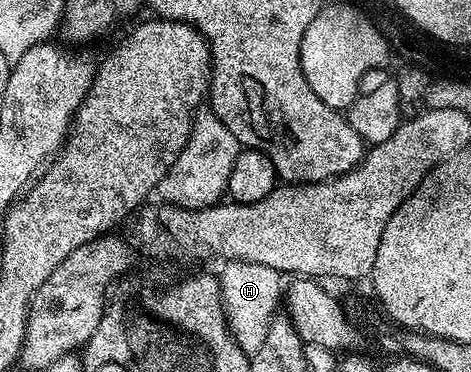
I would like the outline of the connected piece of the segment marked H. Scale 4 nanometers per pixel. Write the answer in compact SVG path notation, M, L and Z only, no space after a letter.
M228 261L222 268L224 268L222 273L219 273L221 301L224 304L229 330L239 343L240 349L252 356L262 347L270 331L270 324L280 308L283 297L283 275L273 267L246 261Z

